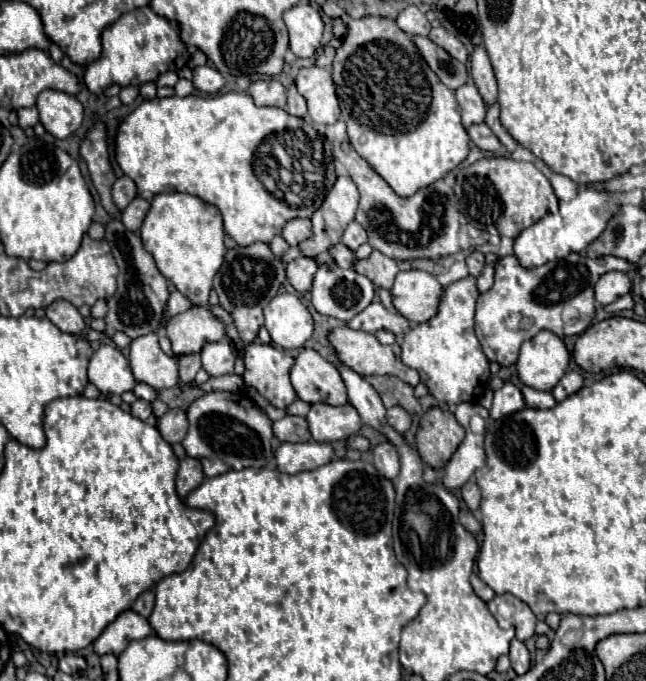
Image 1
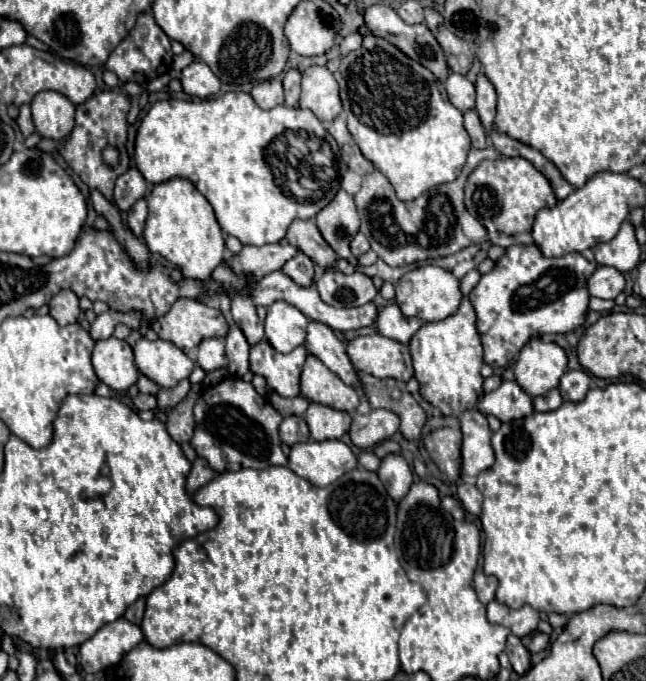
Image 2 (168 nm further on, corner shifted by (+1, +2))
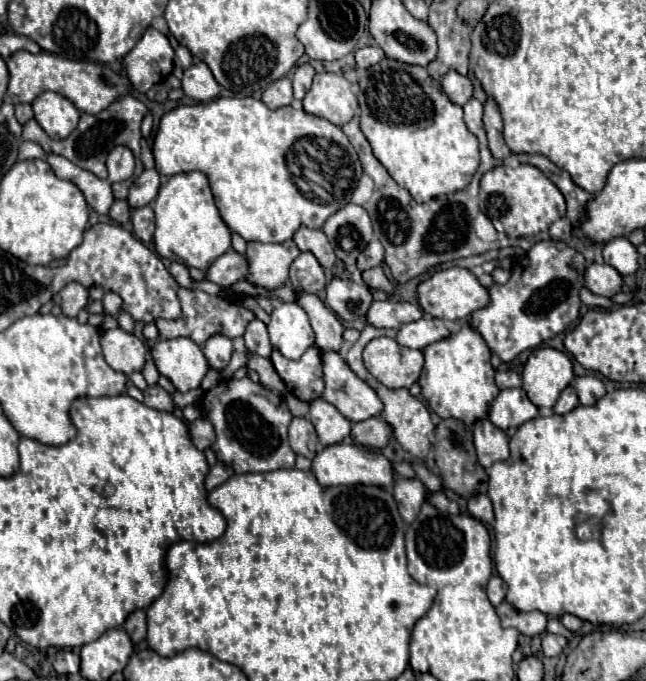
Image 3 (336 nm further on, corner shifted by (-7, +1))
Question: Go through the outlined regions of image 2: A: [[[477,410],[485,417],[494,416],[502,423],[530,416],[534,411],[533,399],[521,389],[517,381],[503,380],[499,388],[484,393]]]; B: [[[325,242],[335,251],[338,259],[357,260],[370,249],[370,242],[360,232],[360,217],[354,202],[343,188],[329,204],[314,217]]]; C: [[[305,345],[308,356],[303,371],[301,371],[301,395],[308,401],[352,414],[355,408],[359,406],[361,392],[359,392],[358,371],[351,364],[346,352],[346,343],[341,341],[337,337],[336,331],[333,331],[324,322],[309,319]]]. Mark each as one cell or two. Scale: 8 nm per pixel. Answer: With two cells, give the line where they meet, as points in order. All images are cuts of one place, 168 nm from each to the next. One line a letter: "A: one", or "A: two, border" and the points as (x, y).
A: one
B: two, border (359, 230), (349, 243), (353, 259)
C: two, border (308, 355), (318, 357), (346, 383), (358, 388)

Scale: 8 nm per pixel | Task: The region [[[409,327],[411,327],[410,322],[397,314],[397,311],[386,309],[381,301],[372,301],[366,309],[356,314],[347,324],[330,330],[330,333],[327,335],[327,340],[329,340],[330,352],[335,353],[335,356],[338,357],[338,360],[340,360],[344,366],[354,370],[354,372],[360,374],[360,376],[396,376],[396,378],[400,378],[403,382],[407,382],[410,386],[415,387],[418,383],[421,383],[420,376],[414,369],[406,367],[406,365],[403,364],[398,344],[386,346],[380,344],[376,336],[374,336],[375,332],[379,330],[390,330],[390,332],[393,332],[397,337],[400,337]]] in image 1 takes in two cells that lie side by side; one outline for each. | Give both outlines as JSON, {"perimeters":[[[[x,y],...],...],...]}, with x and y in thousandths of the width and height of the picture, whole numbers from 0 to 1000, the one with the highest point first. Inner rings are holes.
{"perimeters":[[[[576,442],[567,454],[540,470],[537,479],[545,485],[570,488],[571,490],[580,490],[587,485],[604,485],[615,495],[619,495],[636,480],[636,476],[628,467],[615,461],[615,457],[598,454],[590,442]]],[[[531,476],[511,485],[506,499],[509,499],[511,517],[519,518],[519,523],[533,537],[548,543],[560,554],[573,554],[573,551],[613,552],[613,555],[619,555],[619,558],[630,561],[638,568],[652,562],[647,546],[624,535],[616,505],[605,508],[588,505],[579,492],[570,488],[545,485],[537,476]]]]}

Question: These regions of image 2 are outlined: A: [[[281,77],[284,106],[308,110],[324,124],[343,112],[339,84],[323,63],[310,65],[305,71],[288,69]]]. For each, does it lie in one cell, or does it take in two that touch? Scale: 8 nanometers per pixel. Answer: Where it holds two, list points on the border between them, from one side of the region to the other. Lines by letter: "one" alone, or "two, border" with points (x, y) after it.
A: two, border (302, 71), (300, 89), (298, 106)

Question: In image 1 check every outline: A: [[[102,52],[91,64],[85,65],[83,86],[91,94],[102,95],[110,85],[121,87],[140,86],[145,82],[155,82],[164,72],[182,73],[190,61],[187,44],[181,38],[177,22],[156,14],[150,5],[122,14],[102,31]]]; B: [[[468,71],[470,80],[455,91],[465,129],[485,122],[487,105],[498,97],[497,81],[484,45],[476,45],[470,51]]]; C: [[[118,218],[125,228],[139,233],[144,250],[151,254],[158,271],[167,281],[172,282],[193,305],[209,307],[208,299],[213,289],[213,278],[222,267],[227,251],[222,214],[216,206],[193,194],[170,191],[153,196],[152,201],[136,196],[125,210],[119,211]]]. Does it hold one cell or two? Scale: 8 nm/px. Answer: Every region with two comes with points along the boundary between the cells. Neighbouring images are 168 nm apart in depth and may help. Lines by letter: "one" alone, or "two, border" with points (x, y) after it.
A: one
B: two, border (470, 80), (477, 88), (486, 105)
C: two, border (151, 201), (144, 216), (138, 231)

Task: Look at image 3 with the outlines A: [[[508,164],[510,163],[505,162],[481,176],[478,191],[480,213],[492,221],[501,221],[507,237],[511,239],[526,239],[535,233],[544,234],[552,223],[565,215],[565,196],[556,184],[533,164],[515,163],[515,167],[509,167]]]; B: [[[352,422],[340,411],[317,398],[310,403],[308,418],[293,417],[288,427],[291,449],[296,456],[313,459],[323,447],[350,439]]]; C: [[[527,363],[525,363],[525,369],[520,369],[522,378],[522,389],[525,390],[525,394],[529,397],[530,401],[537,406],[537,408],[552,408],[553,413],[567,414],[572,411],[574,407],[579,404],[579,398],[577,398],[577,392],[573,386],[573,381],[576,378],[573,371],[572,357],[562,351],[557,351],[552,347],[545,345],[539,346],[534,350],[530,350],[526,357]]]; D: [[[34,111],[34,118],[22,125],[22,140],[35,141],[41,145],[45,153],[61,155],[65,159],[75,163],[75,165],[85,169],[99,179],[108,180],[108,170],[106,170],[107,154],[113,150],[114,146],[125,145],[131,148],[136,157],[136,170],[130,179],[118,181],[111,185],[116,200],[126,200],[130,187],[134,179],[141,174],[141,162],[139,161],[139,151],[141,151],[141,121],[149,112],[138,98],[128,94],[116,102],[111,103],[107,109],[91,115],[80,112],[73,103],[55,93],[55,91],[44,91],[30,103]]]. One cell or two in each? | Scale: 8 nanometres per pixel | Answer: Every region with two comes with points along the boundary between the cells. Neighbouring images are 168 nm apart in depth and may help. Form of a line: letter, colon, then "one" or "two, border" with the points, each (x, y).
A: one
B: two, border (307, 418), (313, 425), (322, 447)
C: two, border (572, 384), (570, 383), (558, 395), (552, 408)
D: two, border (82, 112), (76, 127), (67, 136), (60, 139), (50, 136), (36, 122), (34, 117)

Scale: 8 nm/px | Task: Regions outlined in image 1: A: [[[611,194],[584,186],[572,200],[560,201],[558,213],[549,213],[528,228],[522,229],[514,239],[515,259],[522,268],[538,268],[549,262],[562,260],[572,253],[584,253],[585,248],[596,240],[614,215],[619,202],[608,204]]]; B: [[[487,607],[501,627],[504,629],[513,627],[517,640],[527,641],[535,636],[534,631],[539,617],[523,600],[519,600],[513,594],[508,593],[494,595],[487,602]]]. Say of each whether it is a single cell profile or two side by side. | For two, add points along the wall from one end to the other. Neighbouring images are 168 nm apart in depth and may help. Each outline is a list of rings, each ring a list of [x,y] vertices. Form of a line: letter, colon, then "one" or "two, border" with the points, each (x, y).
A: one
B: one

